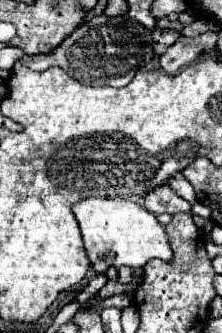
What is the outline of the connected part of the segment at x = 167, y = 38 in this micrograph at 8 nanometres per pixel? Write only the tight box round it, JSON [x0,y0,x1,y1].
[152,29,182,55]

